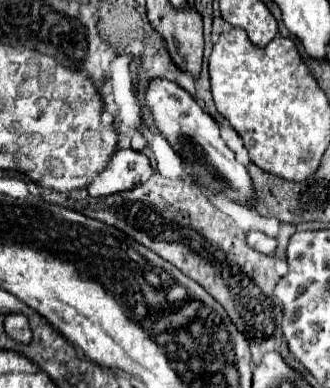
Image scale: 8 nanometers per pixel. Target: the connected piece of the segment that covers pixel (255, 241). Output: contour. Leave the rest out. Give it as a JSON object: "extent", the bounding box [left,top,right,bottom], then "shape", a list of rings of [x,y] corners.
{"extent":[248,231,278,255],"shape":[[[250,231],[248,233],[248,245],[254,247],[256,251],[260,251],[260,253],[272,255],[276,251],[276,247],[278,247],[278,241],[268,237],[268,235],[264,235],[262,231]]]}

